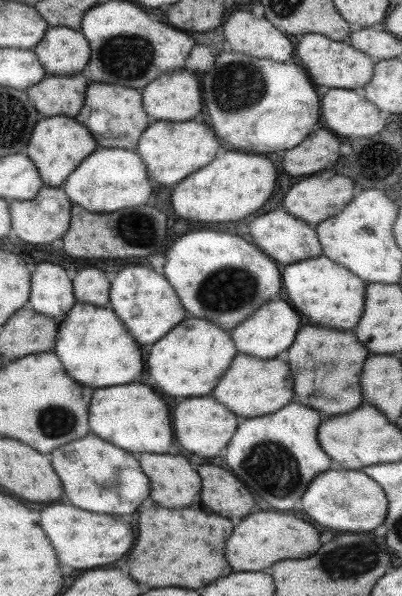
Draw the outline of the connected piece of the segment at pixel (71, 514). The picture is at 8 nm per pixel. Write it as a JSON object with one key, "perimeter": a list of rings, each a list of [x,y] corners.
{"perimeter":[[[55,503],[51,507],[45,507],[41,511],[39,527],[51,541],[57,561],[73,569],[93,569],[113,563],[121,559],[133,545],[133,529],[129,523],[121,521],[121,517],[87,513],[83,509],[75,509],[73,505]]]}

